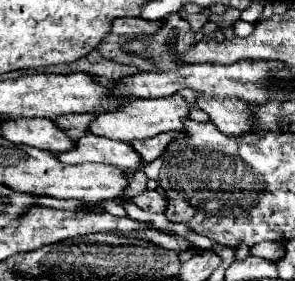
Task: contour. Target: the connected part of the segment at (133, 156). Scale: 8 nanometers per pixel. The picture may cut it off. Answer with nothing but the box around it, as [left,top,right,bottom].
[58,135,150,171]

